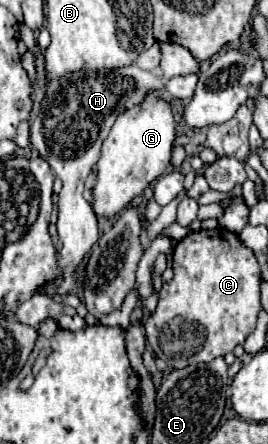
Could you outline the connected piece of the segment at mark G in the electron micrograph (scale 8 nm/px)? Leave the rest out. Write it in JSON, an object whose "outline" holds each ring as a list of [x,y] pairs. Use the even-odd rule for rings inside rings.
{"outline":[[[154,92],[140,106],[120,114],[102,144],[102,156],[96,164],[96,184],[92,188],[92,210],[96,218],[112,218],[140,196],[158,176],[166,172],[174,148],[174,116],[170,106]]]}

